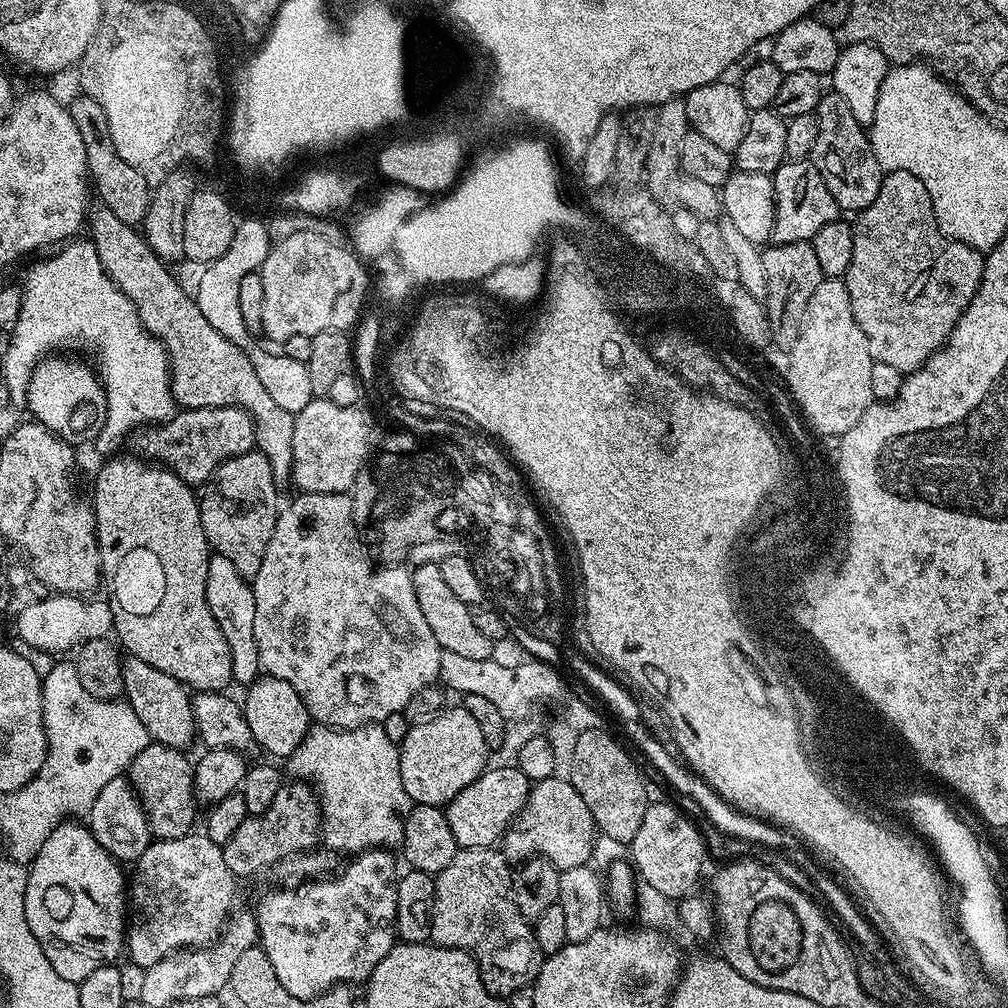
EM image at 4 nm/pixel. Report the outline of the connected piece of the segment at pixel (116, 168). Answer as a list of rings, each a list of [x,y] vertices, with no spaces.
[[[77,94],[72,104],[67,105],[70,118],[74,118],[74,126],[78,126],[78,134],[82,134],[82,146],[86,146],[86,162],[88,163],[88,175],[91,187],[100,195],[99,203],[109,208],[113,215],[122,222],[136,226],[143,221],[148,209],[150,195],[150,181],[144,177],[139,168],[130,166],[114,150],[114,142],[110,138],[110,130],[106,122],[106,114],[102,106],[92,96]]]

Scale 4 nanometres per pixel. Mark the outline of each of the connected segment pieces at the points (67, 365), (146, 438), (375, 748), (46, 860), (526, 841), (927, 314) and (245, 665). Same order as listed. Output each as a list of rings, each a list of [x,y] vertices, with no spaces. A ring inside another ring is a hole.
[[[56,358],[41,360],[28,383],[26,408],[32,411],[31,419],[71,446],[79,446],[83,440],[95,441],[102,430],[108,409],[99,375],[91,367],[88,369],[76,360],[52,359]]]
[[[187,408],[177,411],[169,420],[137,431],[134,439],[135,451],[141,457],[169,468],[180,480],[198,488],[211,480],[223,461],[253,451],[256,428],[252,417],[242,408]]]
[[[383,723],[363,724],[357,728],[327,728],[325,724],[309,727],[297,748],[287,757],[295,779],[310,782],[320,798],[322,844],[335,853],[359,854],[370,848],[392,850],[403,845],[404,823],[410,801],[406,786],[402,786],[400,750],[397,741],[387,732]]]
[[[65,822],[58,825],[50,834],[50,838],[46,838],[46,842],[42,842],[40,853],[30,862],[26,892],[24,893],[24,924],[30,926],[30,934],[34,934],[34,938],[38,938],[38,946],[42,946],[42,954],[46,954],[46,958],[50,958],[50,966],[54,966],[54,970],[61,978],[66,978],[78,986],[86,978],[90,978],[90,974],[94,974],[94,970],[98,970],[107,964],[116,964],[119,961],[119,956],[122,956],[122,953],[125,951],[126,872],[124,876],[124,872],[120,868],[123,868],[121,861],[114,859],[106,850],[102,850],[102,846],[98,846],[98,838],[94,838],[91,830],[80,822]]]
[[[545,775],[543,780],[537,780],[531,785],[528,801],[515,820],[509,824],[502,837],[502,851],[509,861],[523,862],[533,856],[543,856],[558,869],[582,866],[592,860],[592,847],[597,838],[596,823],[590,818],[590,809],[582,802],[582,794],[574,790],[574,786],[563,775]]]
[[[894,170],[885,175],[884,185],[878,190],[878,198],[874,198],[874,202],[870,202],[870,206],[863,208],[855,217],[852,233],[854,234],[854,254],[850,257],[850,266],[845,270],[842,279],[850,294],[850,310],[854,314],[854,322],[858,322],[862,334],[866,334],[866,346],[870,346],[873,361],[886,362],[886,366],[894,366],[894,370],[905,374],[917,372],[939,348],[943,348],[948,336],[954,330],[958,318],[962,318],[966,306],[970,306],[970,302],[982,282],[985,253],[979,248],[971,248],[942,234],[942,230],[934,218],[934,206],[930,202],[930,194],[926,194],[926,186],[922,186],[922,182],[918,178],[914,178],[914,174],[910,174],[910,170]]]
[[[215,554],[208,558],[206,602],[210,606],[210,614],[214,614],[214,622],[218,622],[222,630],[222,638],[226,638],[226,646],[230,646],[233,681],[241,686],[253,684],[257,676],[261,675],[262,669],[258,658],[258,642],[254,642],[252,585],[242,574],[238,574],[238,570],[234,570],[234,565],[229,560]]]

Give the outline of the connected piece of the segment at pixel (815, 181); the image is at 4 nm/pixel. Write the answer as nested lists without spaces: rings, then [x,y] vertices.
[[[793,160],[781,164],[772,176],[772,185],[776,195],[776,221],[772,231],[772,244],[811,241],[812,236],[818,234],[818,230],[822,230],[822,226],[838,219],[834,194],[826,190],[822,174],[810,162]]]

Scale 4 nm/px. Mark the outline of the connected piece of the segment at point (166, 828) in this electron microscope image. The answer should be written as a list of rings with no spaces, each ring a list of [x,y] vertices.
[[[149,742],[146,750],[142,750],[126,769],[126,778],[132,784],[132,789],[144,807],[148,825],[153,837],[158,840],[182,838],[197,827],[196,808],[198,801],[195,794],[195,778],[193,776],[193,761],[184,757],[179,748]]]

